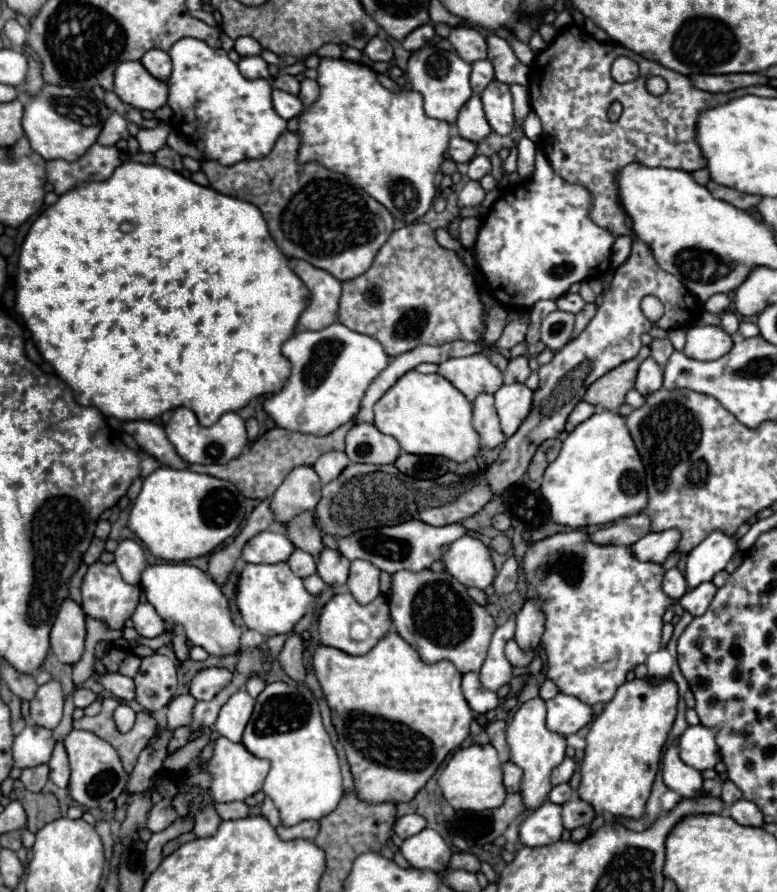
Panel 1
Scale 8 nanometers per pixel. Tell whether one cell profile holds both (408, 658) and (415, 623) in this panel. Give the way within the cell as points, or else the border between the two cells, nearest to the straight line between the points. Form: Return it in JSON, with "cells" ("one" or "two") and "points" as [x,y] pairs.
{"cells":"two","points":[[393,630],[396,630],[400,637],[405,639],[418,652],[422,661],[429,664],[443,660],[451,661],[456,666],[456,669],[463,674]]}

